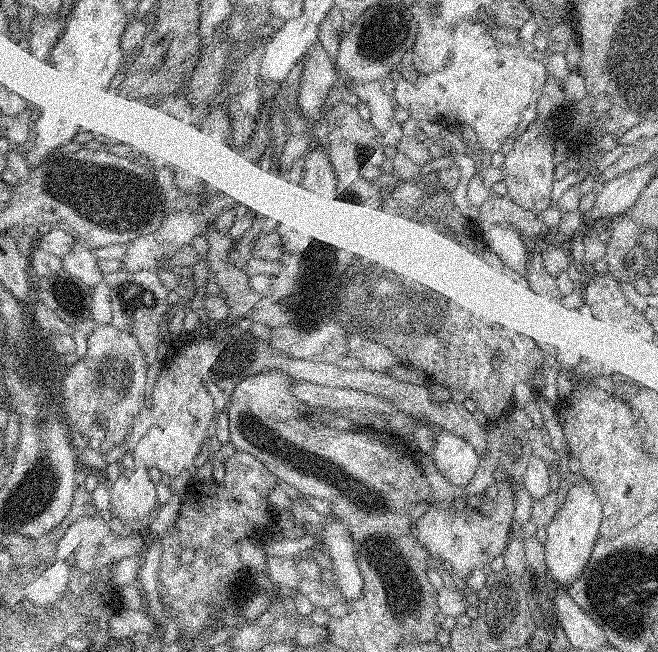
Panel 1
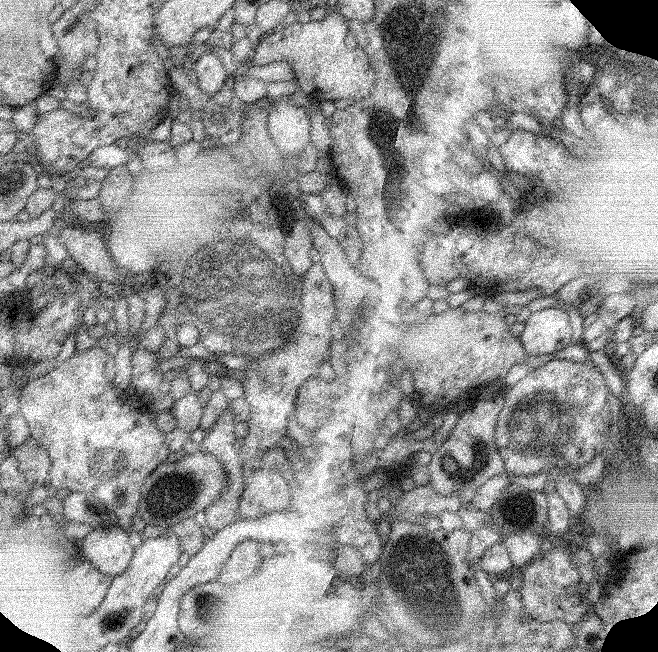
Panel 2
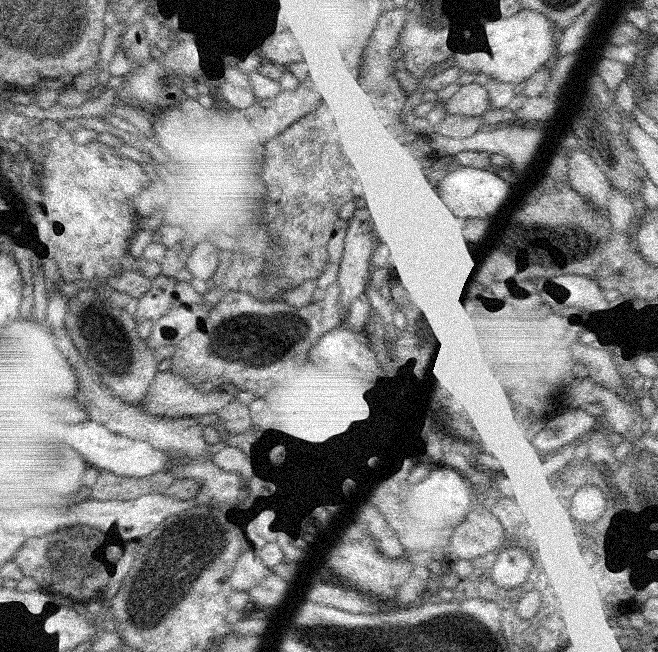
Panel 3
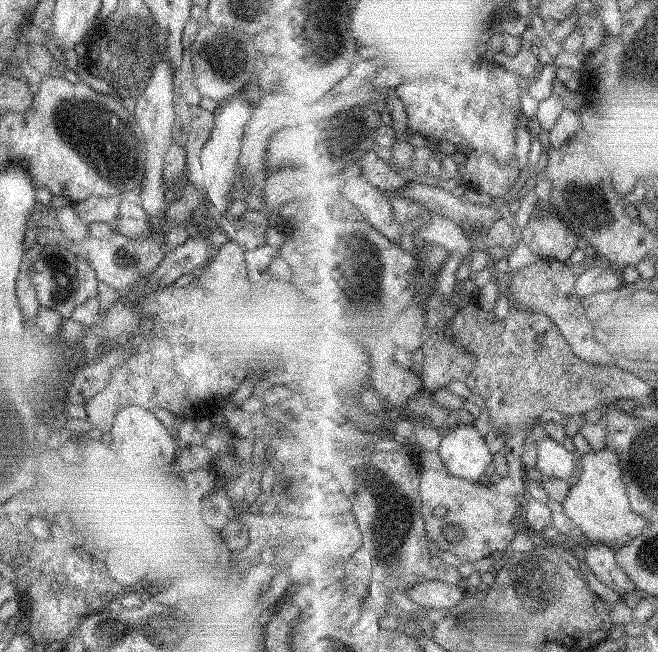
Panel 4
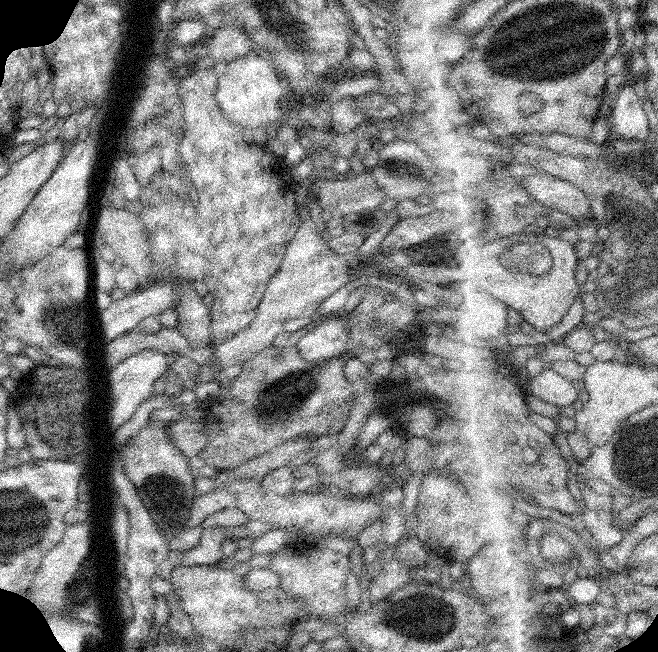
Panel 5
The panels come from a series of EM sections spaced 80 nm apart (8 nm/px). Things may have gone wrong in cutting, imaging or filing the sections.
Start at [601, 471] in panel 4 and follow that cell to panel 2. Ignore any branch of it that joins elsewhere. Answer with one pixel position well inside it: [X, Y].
[203, 2]

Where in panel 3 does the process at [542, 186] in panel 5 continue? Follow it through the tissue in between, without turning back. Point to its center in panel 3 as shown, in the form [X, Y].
[590, 183]

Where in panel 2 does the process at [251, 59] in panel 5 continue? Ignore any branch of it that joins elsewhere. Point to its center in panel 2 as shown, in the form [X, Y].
[545, 331]

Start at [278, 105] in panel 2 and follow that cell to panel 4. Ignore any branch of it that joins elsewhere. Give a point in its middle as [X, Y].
[464, 454]

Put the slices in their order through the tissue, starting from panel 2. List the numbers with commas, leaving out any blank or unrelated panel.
2, 1, 3, 4, 5

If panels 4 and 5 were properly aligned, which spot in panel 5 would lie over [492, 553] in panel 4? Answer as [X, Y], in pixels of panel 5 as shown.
[578, 274]

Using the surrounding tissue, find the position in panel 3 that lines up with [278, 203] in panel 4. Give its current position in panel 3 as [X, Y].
[201, 398]

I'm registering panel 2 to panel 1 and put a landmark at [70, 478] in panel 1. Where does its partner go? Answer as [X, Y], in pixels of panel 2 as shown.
[634, 370]

